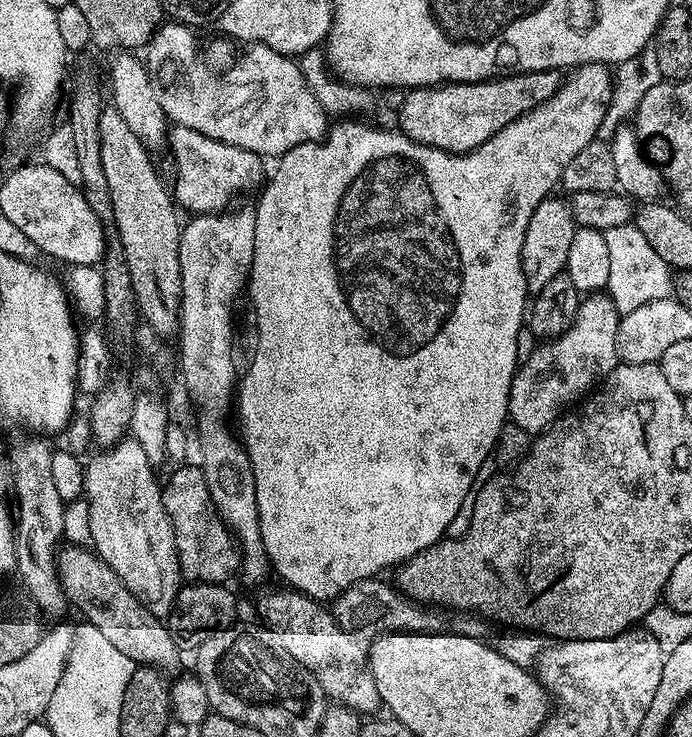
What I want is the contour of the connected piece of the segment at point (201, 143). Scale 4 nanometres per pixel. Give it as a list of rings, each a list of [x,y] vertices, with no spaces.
[[[179,126],[171,129],[171,140],[172,160],[176,163],[174,199],[181,209],[189,208],[189,213],[211,214],[225,211],[231,205],[228,203],[243,188],[252,188],[265,179],[265,161],[250,150],[242,150],[238,146],[218,142],[214,138],[206,138],[206,134],[198,134],[198,130]]]

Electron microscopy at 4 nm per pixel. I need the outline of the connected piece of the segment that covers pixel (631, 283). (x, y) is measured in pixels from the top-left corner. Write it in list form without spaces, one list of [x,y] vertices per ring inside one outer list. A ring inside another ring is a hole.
[[[635,223],[614,226],[606,230],[604,236],[610,256],[610,278],[606,292],[620,313],[634,310],[637,306],[646,306],[646,302],[667,300],[673,295],[673,269],[646,242],[645,235],[636,228]]]

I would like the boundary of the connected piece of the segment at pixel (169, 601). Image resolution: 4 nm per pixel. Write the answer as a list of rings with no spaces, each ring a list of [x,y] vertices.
[[[131,438],[122,439],[119,443],[115,444],[115,446],[103,449],[99,452],[100,454],[85,463],[84,469],[84,499],[88,503],[88,513],[90,514],[91,545],[96,554],[102,557],[106,564],[118,574],[118,578],[122,579],[123,585],[126,586],[147,609],[150,609],[155,616],[161,618],[167,617],[168,612],[172,609],[174,598],[177,597],[177,590],[182,587],[182,573],[177,558],[173,526],[169,521],[169,516],[166,514],[163,487],[161,486],[159,478],[157,480],[154,474],[154,472],[156,472],[155,467],[146,457],[146,452],[143,450],[141,444]]]

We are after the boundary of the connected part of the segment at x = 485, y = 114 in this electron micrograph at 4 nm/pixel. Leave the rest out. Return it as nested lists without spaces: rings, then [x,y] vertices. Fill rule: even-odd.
[[[538,70],[497,76],[469,84],[433,84],[430,88],[413,88],[406,91],[406,102],[402,102],[402,110],[398,113],[398,128],[405,136],[422,146],[430,146],[443,152],[473,152],[478,146],[482,146],[482,142],[498,134],[498,130],[549,100],[560,89],[561,83],[559,71]]]

